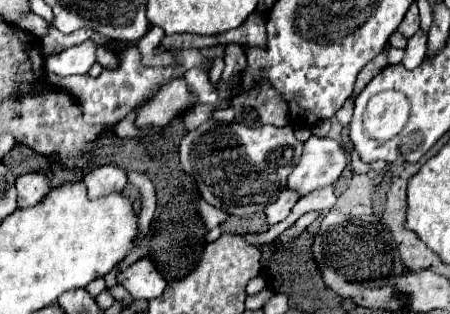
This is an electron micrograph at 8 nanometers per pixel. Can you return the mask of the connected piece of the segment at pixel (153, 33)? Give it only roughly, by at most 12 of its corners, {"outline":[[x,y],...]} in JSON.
{"outline":[[150,27],[138,41],[142,62],[150,66],[176,63],[169,53],[155,54],[164,31]]}

